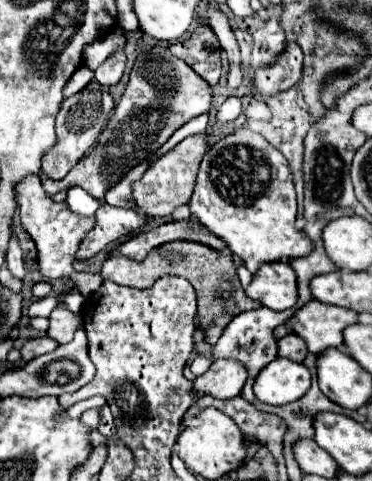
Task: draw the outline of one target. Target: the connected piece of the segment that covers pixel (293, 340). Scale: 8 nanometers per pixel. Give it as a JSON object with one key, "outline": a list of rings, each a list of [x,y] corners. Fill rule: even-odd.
{"outline":[[[287,334],[285,338],[281,338],[277,342],[277,354],[283,356],[283,358],[289,358],[293,362],[303,362],[307,348],[305,348],[305,342],[299,336]]]}

